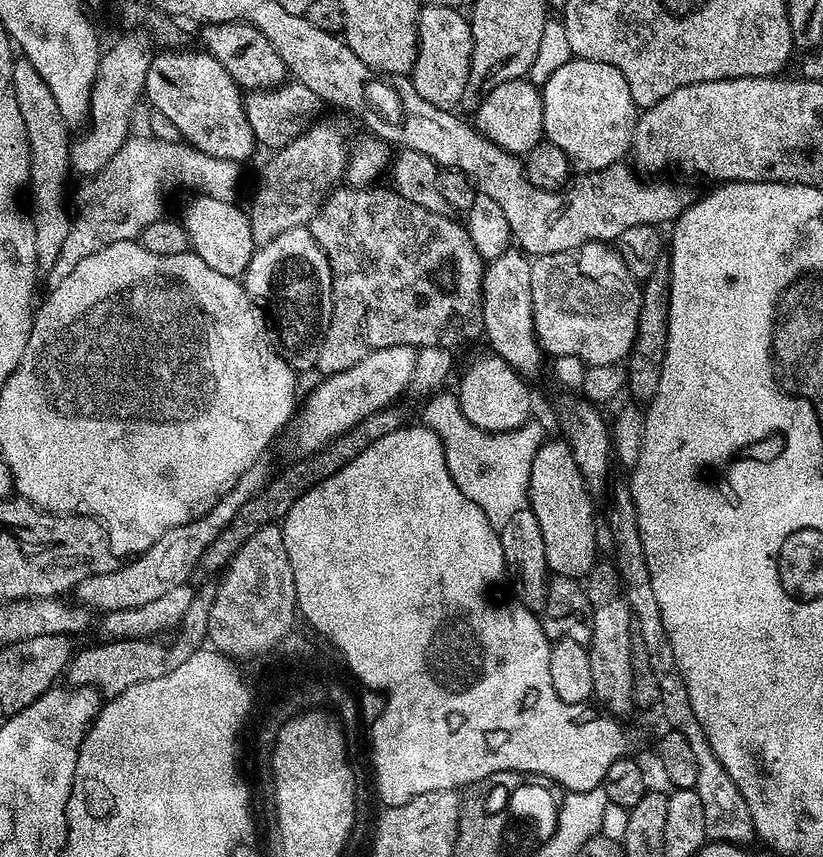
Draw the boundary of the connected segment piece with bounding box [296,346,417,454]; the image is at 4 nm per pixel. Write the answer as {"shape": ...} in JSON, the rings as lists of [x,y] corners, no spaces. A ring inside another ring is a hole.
{"shape":[[[386,346],[382,350],[374,350],[374,354],[366,354],[362,362],[354,362],[350,370],[323,377],[319,381],[321,384],[305,400],[303,397],[298,412],[300,422],[296,428],[297,453],[311,454],[322,450],[358,426],[362,418],[395,405],[399,401],[396,399],[404,391],[409,391],[416,369],[416,354],[417,349],[410,346]]]}

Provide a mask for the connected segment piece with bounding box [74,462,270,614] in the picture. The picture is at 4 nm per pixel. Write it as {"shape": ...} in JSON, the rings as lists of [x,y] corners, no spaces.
{"shape":[[[261,462],[250,466],[250,470],[246,470],[246,474],[239,476],[232,489],[222,494],[222,498],[208,512],[188,524],[162,534],[162,538],[158,538],[158,542],[154,542],[150,550],[131,557],[106,574],[94,574],[83,580],[74,589],[75,599],[89,610],[107,614],[143,606],[146,602],[169,593],[171,589],[189,583],[192,580],[192,571],[195,573],[199,569],[202,554],[206,554],[206,548],[210,546],[210,542],[217,540],[222,530],[226,530],[226,526],[230,526],[230,522],[240,513],[242,506],[246,506],[250,498],[257,496],[266,487],[270,479],[266,464]]]}

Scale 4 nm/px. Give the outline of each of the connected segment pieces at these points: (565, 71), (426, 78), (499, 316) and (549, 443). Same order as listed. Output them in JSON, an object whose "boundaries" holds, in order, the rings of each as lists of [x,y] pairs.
{"boundaries":[[[[573,58],[550,74],[540,97],[544,140],[558,146],[577,173],[600,172],[629,155],[638,109],[618,66]]],[[[438,2],[424,4],[418,18],[416,61],[410,73],[414,90],[439,108],[455,109],[463,101],[472,65],[472,25],[460,8],[447,8]]],[[[510,246],[502,254],[498,254],[498,258],[487,261],[482,282],[484,336],[492,343],[491,351],[521,374],[538,371],[540,356],[542,357],[532,317],[531,273],[532,260],[519,247]]],[[[563,438],[545,439],[540,449],[534,454],[534,462],[530,466],[530,486],[528,487],[527,507],[532,509],[534,518],[538,518],[538,526],[542,529],[542,542],[546,546],[546,562],[552,576],[565,576],[580,580],[587,577],[592,567],[598,563],[596,556],[596,508],[594,497],[588,492],[586,482],[582,478],[582,470],[578,470],[578,462],[574,462],[574,454],[568,441]]]]}

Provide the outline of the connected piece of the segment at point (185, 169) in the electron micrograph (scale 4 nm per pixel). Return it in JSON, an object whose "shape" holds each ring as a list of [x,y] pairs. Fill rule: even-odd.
{"shape":[[[149,134],[129,135],[118,154],[114,154],[114,158],[110,158],[100,172],[81,186],[76,196],[76,208],[74,204],[71,213],[70,234],[66,234],[58,262],[54,262],[46,274],[47,283],[53,285],[62,282],[62,278],[67,278],[74,266],[78,266],[86,254],[94,254],[94,250],[114,242],[136,240],[142,229],[150,226],[150,222],[165,215],[164,192],[171,188],[189,188],[192,194],[235,201],[236,187],[240,184],[240,168],[237,161],[202,154],[186,142],[160,141]]]}

